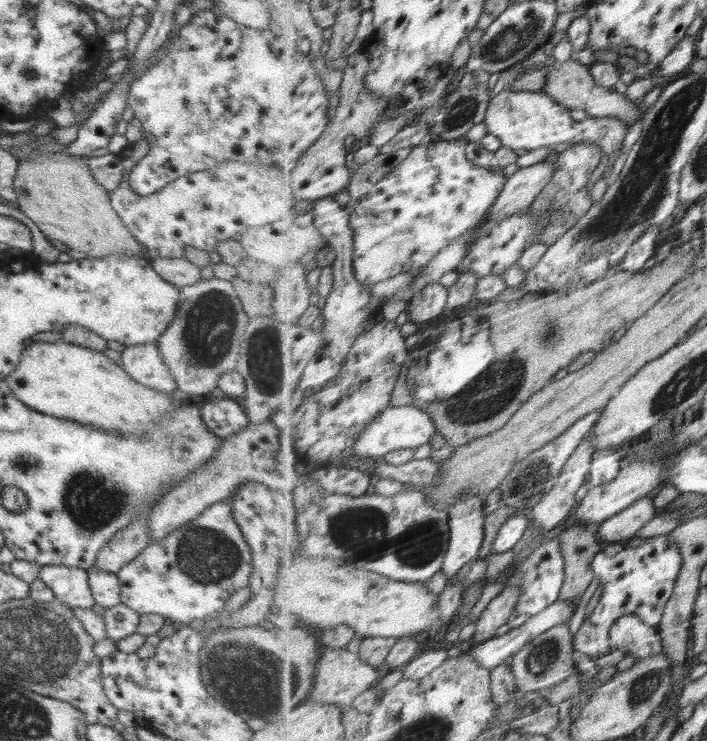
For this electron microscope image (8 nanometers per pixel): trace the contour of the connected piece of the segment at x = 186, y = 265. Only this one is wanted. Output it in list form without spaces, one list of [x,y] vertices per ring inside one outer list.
[[[158,258],[151,262],[152,267],[166,282],[177,287],[192,286],[201,278],[198,266],[189,262],[187,258]]]

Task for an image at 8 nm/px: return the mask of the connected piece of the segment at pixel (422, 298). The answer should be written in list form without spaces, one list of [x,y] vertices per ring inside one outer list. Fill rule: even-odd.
[[[440,283],[427,286],[408,303],[409,320],[412,323],[421,323],[438,318],[448,306],[449,294],[449,288]]]

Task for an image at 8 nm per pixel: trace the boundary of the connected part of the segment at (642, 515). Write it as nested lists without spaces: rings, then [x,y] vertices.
[[[652,495],[642,498],[624,513],[610,518],[600,526],[600,536],[609,544],[625,543],[635,538],[644,526],[648,526],[661,513],[654,500]]]

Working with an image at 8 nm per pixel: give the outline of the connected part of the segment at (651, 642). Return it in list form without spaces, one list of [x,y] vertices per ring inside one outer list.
[[[636,614],[620,618],[612,625],[611,645],[615,651],[627,650],[638,660],[665,652],[659,628],[648,624]]]

